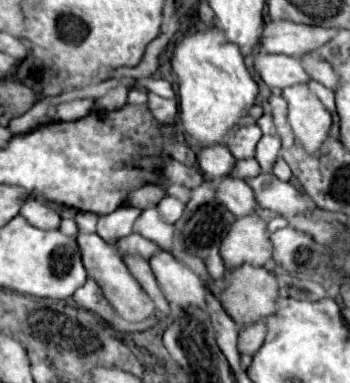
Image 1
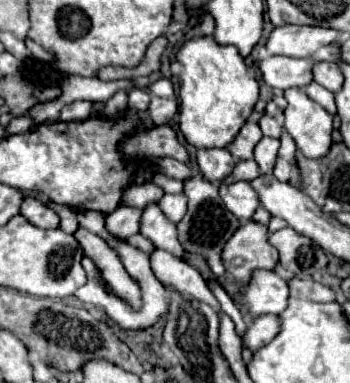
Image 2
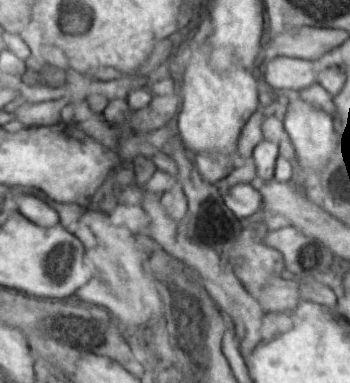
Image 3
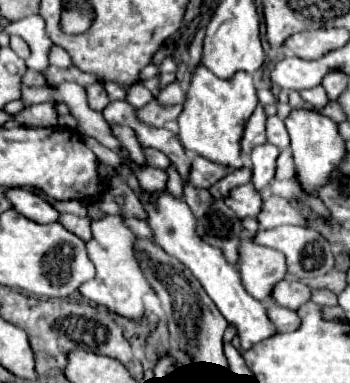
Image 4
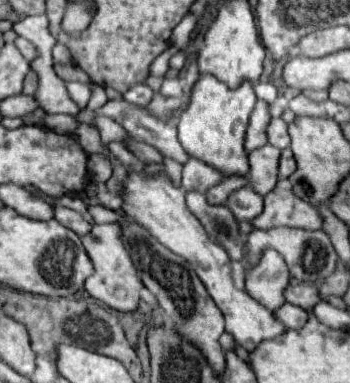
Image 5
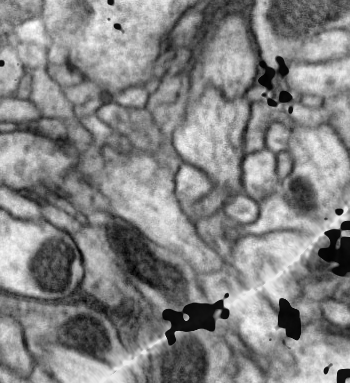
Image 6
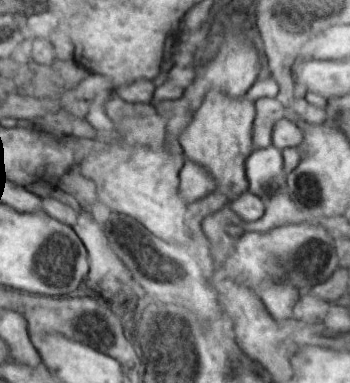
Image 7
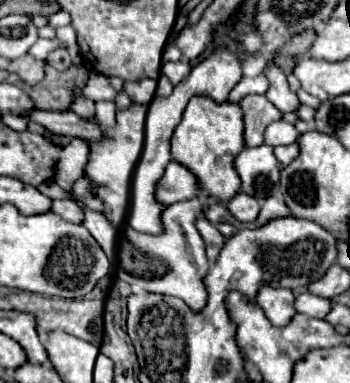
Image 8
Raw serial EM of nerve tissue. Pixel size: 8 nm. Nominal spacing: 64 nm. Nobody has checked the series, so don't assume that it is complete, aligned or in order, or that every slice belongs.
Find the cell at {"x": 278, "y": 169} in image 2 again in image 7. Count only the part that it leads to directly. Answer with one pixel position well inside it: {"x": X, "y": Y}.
{"x": 292, "y": 157}

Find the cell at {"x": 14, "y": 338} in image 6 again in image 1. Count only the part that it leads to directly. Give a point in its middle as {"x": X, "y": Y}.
{"x": 14, "y": 367}

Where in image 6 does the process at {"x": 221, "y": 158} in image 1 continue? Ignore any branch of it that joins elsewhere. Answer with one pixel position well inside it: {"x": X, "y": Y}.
{"x": 191, "y": 185}

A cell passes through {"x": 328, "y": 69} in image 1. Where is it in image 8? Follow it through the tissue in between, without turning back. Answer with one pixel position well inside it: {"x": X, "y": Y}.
{"x": 347, "y": 117}

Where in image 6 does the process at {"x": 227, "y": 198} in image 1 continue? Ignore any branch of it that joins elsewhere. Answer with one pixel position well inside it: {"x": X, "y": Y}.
{"x": 245, "y": 211}

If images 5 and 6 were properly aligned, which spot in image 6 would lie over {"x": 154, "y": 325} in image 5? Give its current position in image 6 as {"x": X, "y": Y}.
{"x": 151, "y": 331}

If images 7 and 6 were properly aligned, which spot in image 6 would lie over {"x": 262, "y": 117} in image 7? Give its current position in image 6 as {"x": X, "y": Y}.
{"x": 257, "y": 121}

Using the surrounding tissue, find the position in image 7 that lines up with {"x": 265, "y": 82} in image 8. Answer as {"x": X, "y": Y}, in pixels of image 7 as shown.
{"x": 276, "y": 85}

